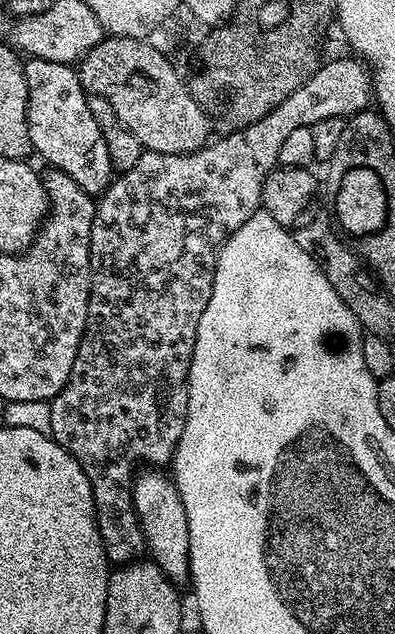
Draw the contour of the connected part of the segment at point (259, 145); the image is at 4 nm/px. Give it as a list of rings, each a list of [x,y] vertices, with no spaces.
[[[358,58],[351,60],[331,60],[320,63],[319,69],[307,79],[306,84],[293,90],[285,102],[281,102],[269,114],[260,116],[257,122],[249,126],[239,128],[236,132],[228,132],[220,135],[219,141],[208,143],[196,152],[185,154],[161,154],[160,152],[143,151],[141,158],[137,158],[137,166],[128,172],[120,172],[111,181],[104,192],[98,197],[95,205],[95,217],[91,227],[91,293],[87,303],[87,321],[83,337],[77,350],[77,358],[73,358],[73,370],[69,370],[69,378],[65,386],[54,400],[51,406],[51,439],[58,442],[65,451],[81,466],[85,478],[89,478],[89,486],[93,490],[93,502],[95,503],[95,517],[101,534],[103,549],[108,561],[112,565],[122,566],[132,563],[144,555],[145,545],[143,531],[139,520],[135,517],[135,507],[131,501],[131,485],[139,460],[144,460],[147,466],[167,466],[174,461],[175,447],[181,438],[181,430],[185,430],[185,418],[187,417],[187,375],[191,365],[191,355],[195,345],[195,331],[201,322],[201,314],[209,302],[209,294],[213,290],[213,278],[215,277],[215,258],[223,243],[249,219],[254,212],[260,211],[262,198],[262,184],[266,176],[274,171],[279,164],[281,145],[292,130],[298,128],[310,128],[312,125],[329,118],[342,116],[350,118],[364,111],[373,100],[373,76],[368,65]]]

